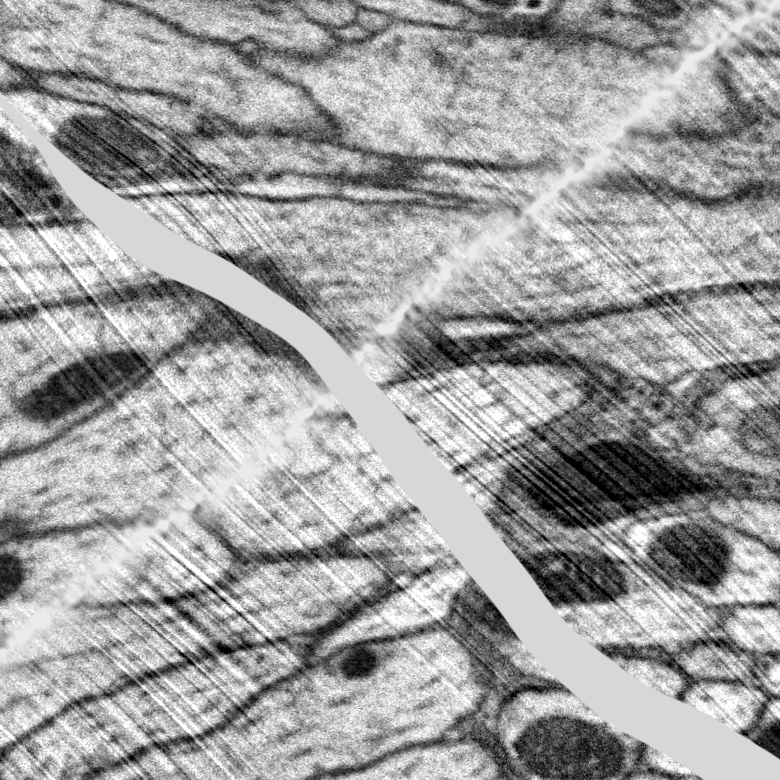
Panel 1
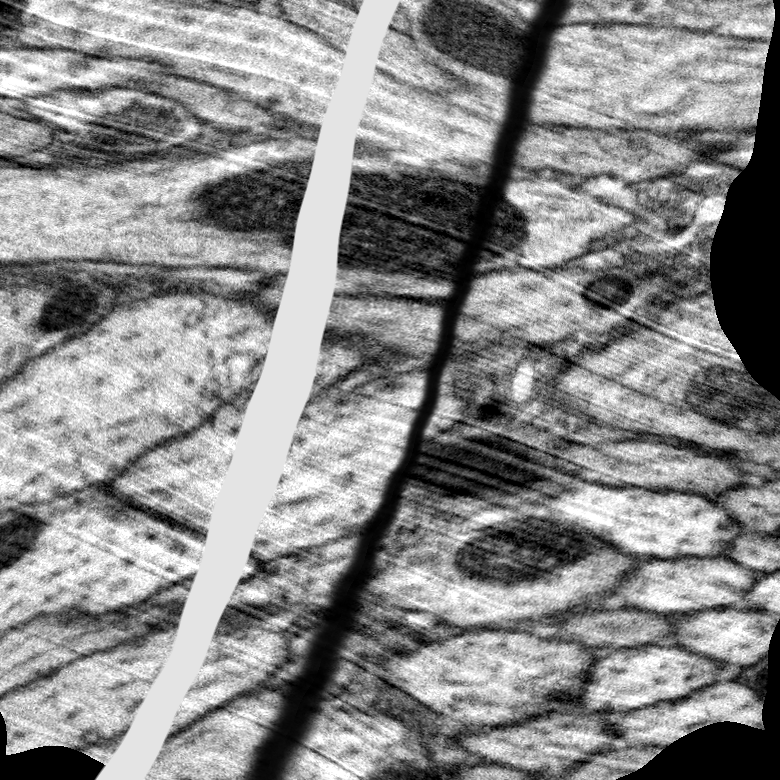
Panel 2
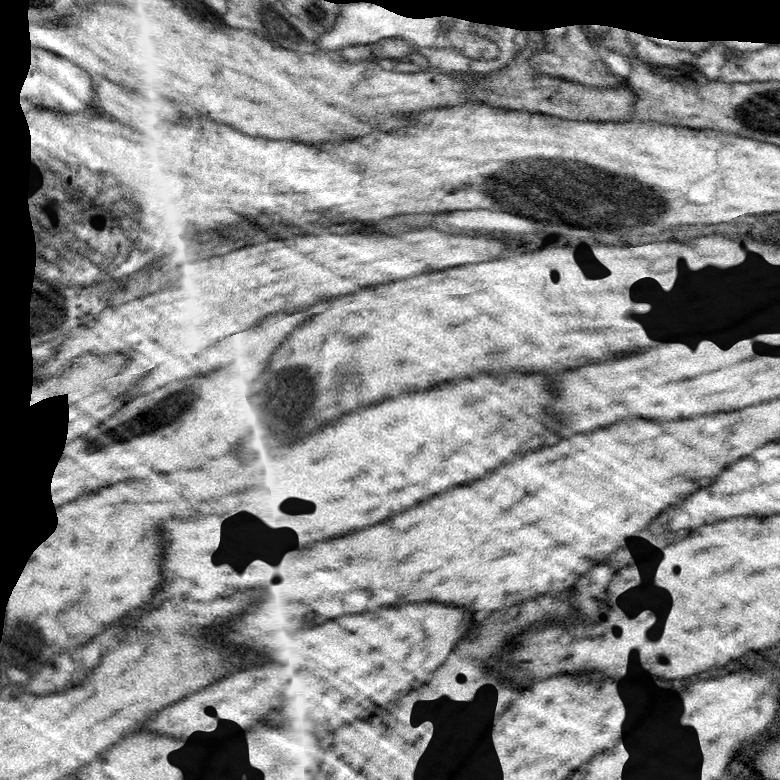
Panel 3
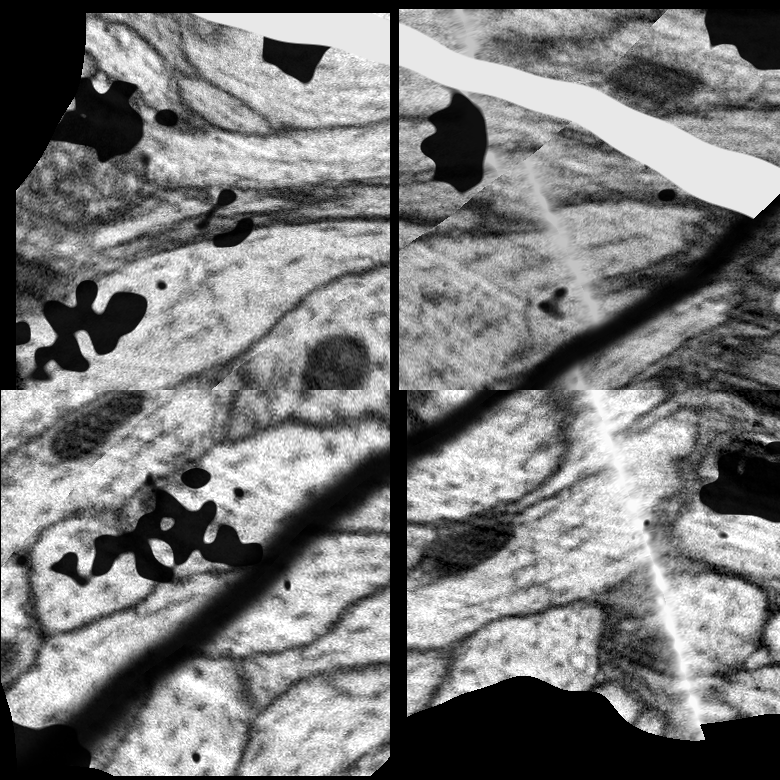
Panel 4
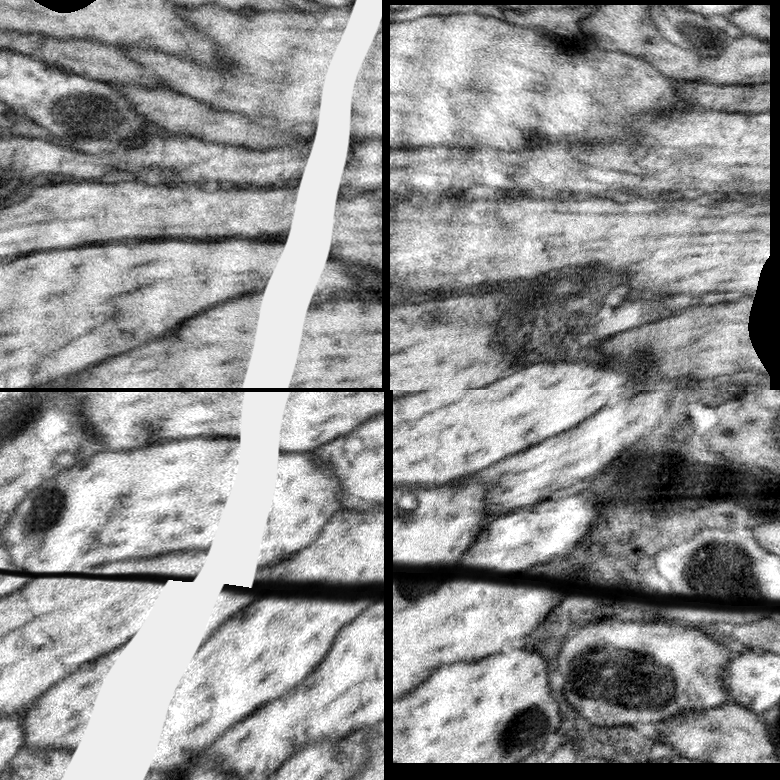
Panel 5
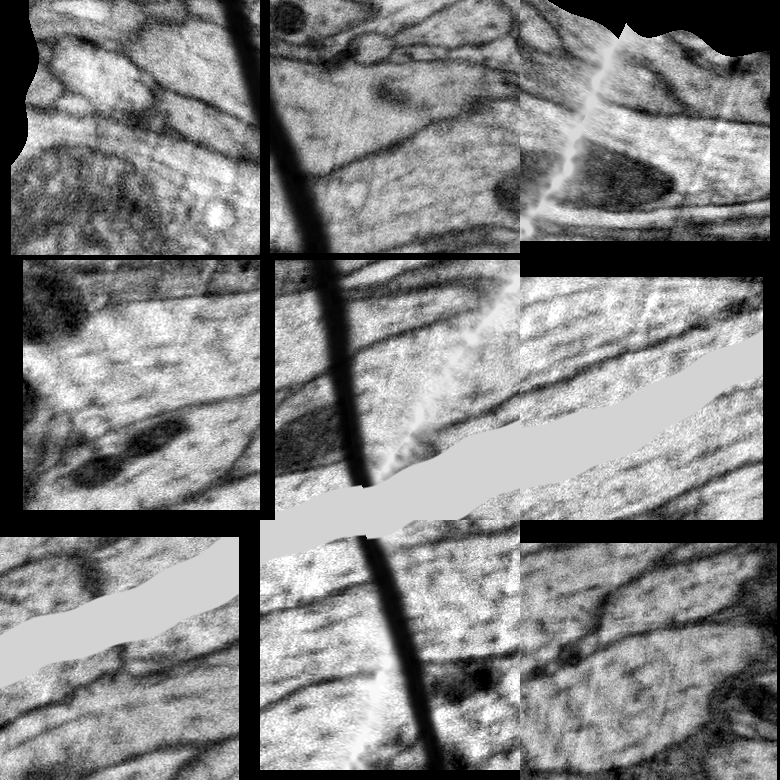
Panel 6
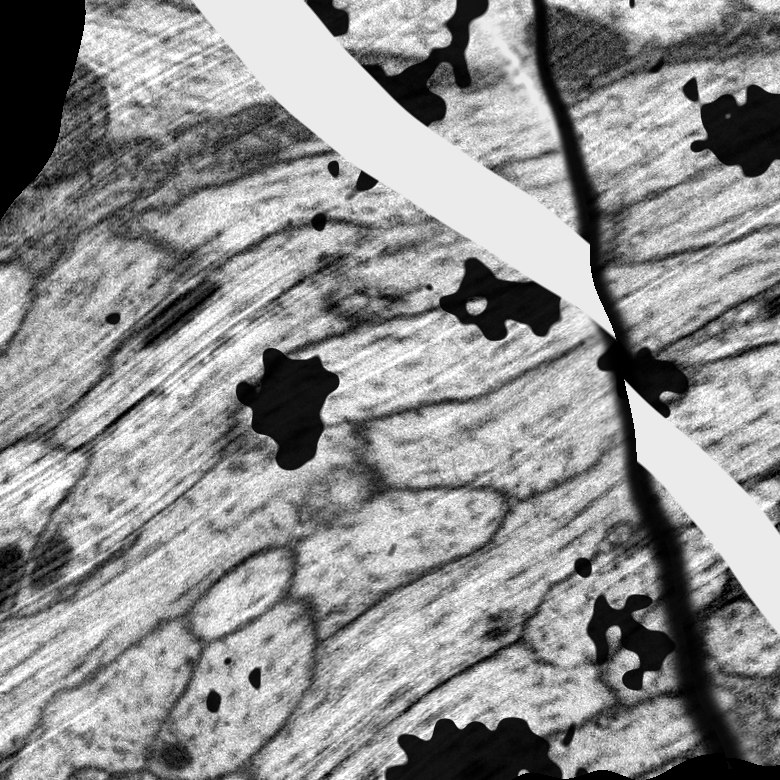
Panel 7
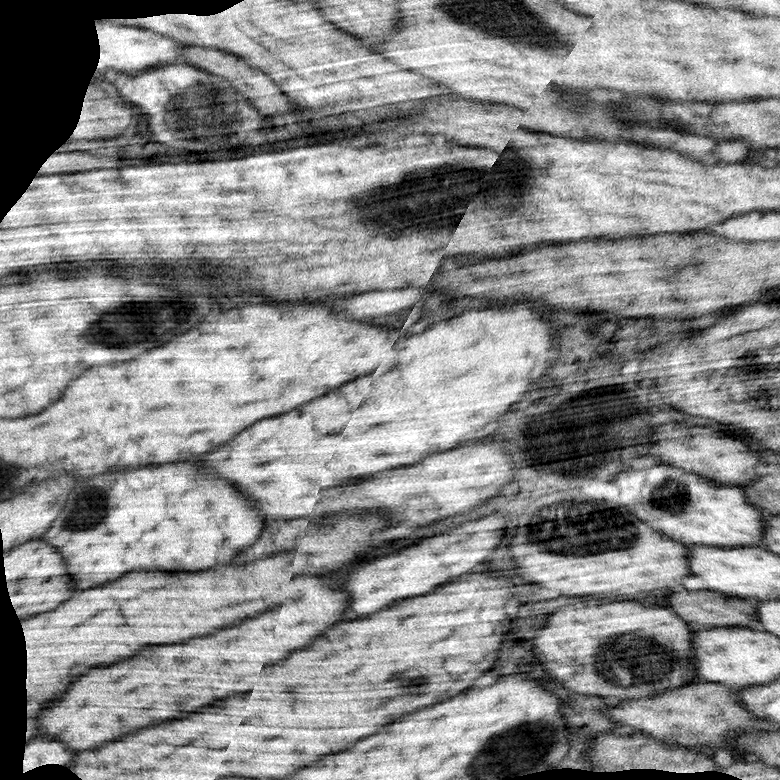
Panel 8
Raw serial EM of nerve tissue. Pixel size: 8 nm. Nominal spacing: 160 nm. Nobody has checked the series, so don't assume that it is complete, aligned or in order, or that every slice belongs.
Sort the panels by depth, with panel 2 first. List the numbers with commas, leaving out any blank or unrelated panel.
2, 8, 1, 5, 4, 6, 3, 7

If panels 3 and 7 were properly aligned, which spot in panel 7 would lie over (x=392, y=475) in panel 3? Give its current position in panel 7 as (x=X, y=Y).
(x=388, y=378)

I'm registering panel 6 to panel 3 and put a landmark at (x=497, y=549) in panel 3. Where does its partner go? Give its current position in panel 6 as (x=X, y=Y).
(x=478, y=603)

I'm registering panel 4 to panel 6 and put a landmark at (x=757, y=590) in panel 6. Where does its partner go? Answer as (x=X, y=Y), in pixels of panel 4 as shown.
(x=737, y=381)

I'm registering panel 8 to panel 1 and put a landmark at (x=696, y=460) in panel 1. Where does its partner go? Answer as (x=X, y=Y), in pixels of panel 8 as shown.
(x=697, y=407)

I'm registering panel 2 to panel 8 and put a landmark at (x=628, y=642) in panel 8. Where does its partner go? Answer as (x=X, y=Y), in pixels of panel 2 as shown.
(x=551, y=676)

